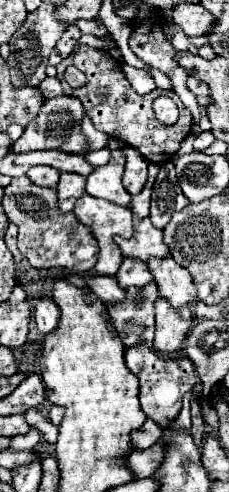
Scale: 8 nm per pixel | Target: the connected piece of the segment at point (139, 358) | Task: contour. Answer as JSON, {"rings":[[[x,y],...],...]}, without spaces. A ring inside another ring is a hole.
{"rings":[[[133,346],[133,348],[127,348],[125,352],[125,364],[129,370],[141,370],[137,374],[139,400],[141,400],[141,408],[147,414],[147,418],[155,420],[161,428],[165,428],[165,424],[171,424],[181,412],[181,402],[183,402],[185,392],[189,392],[197,384],[193,362],[187,356],[165,358],[157,354],[155,350],[151,350],[149,346]]]}

